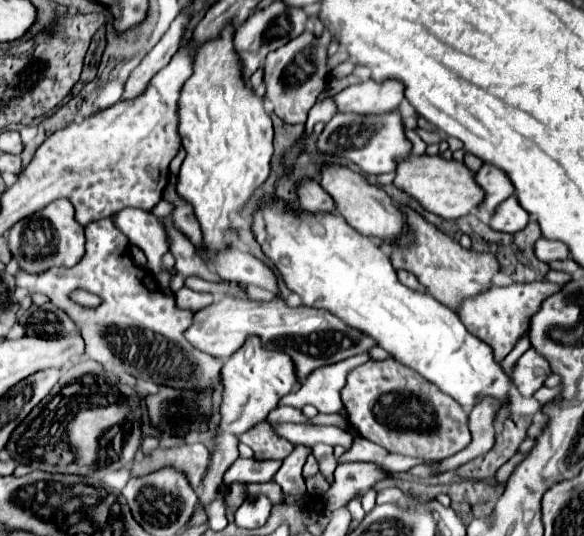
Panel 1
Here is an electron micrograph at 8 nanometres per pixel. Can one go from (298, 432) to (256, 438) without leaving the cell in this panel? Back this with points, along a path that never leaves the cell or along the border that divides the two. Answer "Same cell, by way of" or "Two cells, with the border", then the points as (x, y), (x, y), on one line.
Two cells, with the border (273, 425), (273, 430), (276, 432), (276, 435), (278, 435), (278, 437), (283, 437), (285, 440), (291, 441), (295, 446)

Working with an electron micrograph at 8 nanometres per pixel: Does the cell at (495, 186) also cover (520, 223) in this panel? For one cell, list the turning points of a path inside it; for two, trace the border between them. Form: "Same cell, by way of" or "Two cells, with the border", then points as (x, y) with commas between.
Two cells, with the border (489, 217), (494, 215), (496, 209), (499, 208), (500, 203), (502, 203), (502, 201), (505, 201), (506, 199), (509, 199), (511, 196), (514, 195)

